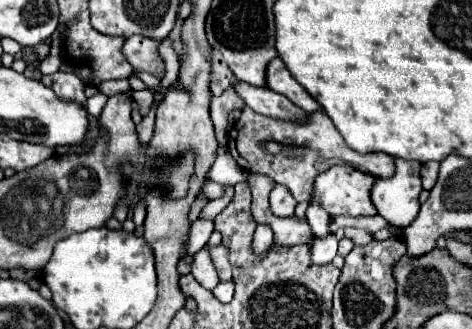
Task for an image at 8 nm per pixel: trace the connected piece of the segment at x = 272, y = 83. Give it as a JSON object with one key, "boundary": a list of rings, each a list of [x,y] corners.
{"boundary":[[[273,58],[267,66],[267,88],[271,88],[273,92],[279,92],[283,96],[287,96],[295,106],[299,106],[305,112],[315,112],[319,110],[319,104],[313,100],[313,96],[309,96],[309,92],[305,92],[305,88],[301,88],[301,84],[289,74],[289,70],[285,68],[281,58]]]}

